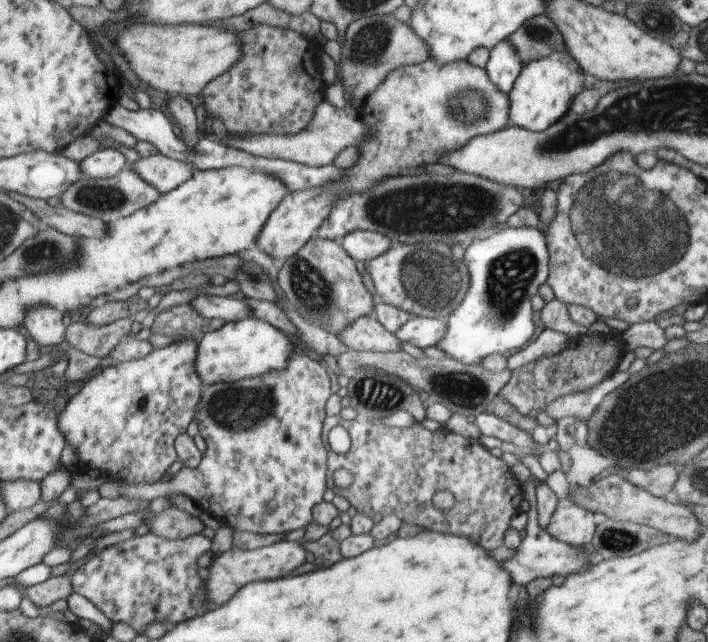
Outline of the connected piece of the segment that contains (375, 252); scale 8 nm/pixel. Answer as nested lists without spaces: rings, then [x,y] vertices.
[[[354,230],[338,241],[351,257],[365,264],[389,251],[393,243],[383,232],[363,230]]]

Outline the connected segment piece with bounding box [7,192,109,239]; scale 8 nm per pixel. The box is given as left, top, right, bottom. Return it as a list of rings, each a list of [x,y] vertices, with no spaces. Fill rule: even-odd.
[[[7,192],[7,194],[30,208],[39,217],[44,227],[56,228],[67,236],[76,239],[85,238],[85,236],[105,236],[109,230],[109,226],[101,218],[73,212],[63,205],[51,206],[46,200],[23,197],[17,192]]]

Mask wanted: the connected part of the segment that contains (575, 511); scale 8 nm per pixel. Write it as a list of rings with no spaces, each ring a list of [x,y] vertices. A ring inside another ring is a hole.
[[[558,499],[546,531],[551,538],[569,546],[589,546],[595,527],[592,512]]]

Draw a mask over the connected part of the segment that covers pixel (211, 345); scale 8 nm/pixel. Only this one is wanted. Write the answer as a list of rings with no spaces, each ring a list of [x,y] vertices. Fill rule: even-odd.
[[[247,316],[239,321],[226,321],[221,328],[204,334],[197,345],[194,367],[203,384],[233,383],[265,372],[285,370],[292,355],[293,344],[285,334],[267,321]]]

